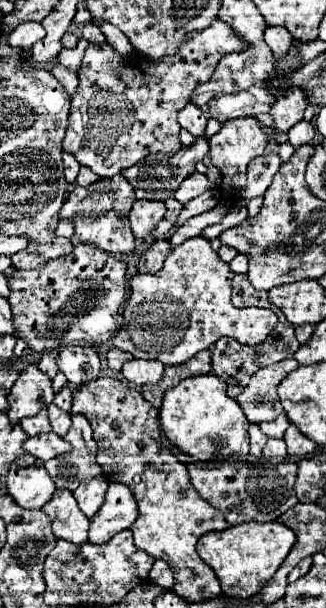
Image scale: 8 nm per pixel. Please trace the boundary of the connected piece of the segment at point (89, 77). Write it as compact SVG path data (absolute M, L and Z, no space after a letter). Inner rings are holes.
M219 18L207 26L201 32L193 32L189 40L185 42L185 48L179 48L175 56L169 56L159 62L151 60L133 60L133 58L143 58L143 56L117 56L109 44L89 44L83 56L83 64L79 70L79 86L75 96L71 98L71 112L69 112L69 126L67 134L63 140L63 150L71 152L81 166L91 168L97 176L101 178L111 178L115 174L121 174L125 168L137 164L141 158L157 152L175 152L181 148L179 142L179 124L177 124L177 114L185 104L189 102L189 96L193 90L199 86L199 82L207 82L219 60L225 54L231 52L241 52L245 48L245 40L237 36L229 24L221 22Z

